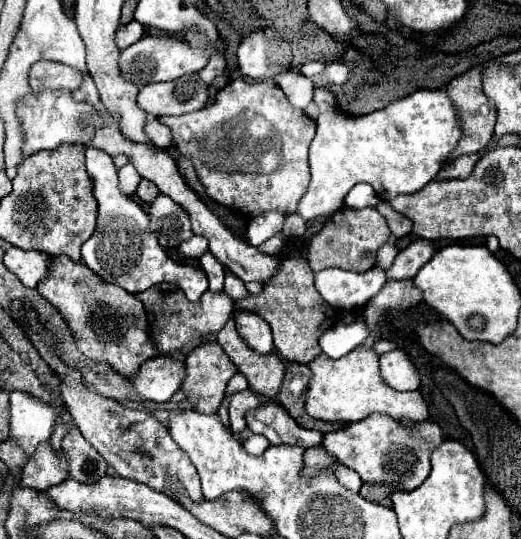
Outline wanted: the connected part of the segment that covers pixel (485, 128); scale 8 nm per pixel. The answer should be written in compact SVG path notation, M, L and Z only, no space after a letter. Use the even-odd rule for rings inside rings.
M481 67L469 69L467 73L455 77L449 85L447 85L447 93L451 97L451 101L459 107L459 115L461 115L461 127L463 127L463 139L459 141L457 149L453 151L451 159L457 159L465 153L477 153L479 149L483 149L489 139L493 137L493 125L495 125L495 107L489 103L489 99L483 95L481 89Z

